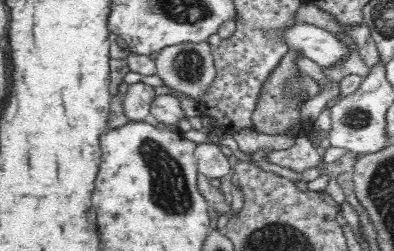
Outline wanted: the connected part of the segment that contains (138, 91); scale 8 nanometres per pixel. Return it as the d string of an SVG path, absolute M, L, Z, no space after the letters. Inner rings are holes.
M144 82L130 84L122 98L123 113L130 122L149 121L155 88Z

